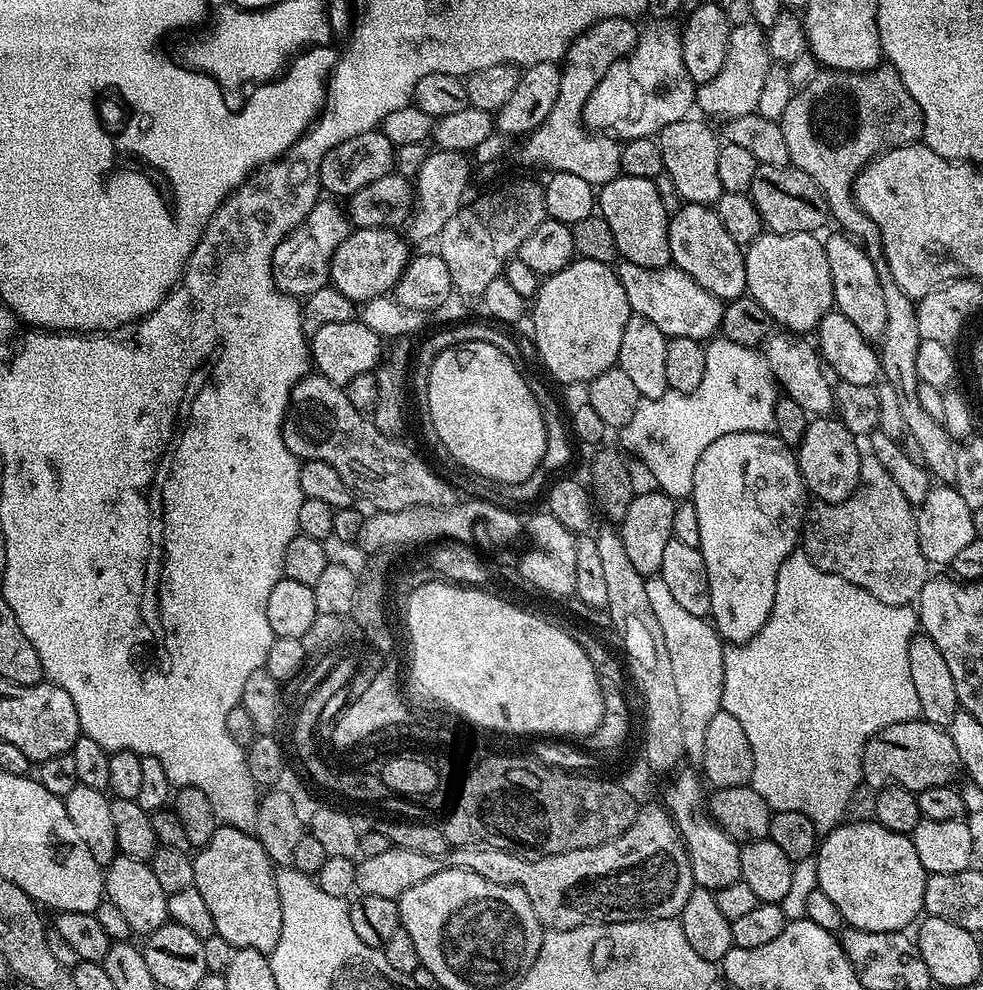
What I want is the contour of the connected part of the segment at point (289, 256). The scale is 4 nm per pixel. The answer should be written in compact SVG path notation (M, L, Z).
M332 198L317 200L300 227L291 232L274 250L272 277L276 280L277 288L287 296L303 298L314 294L314 290L329 287L334 252L338 250L338 246L342 246L350 231L347 211L336 204L339 203Z

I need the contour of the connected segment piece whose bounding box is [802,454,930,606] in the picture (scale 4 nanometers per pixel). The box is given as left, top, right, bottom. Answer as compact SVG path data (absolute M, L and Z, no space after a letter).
M871 454L860 457L860 486L850 498L841 504L817 503L807 513L802 529L802 551L815 568L842 578L853 589L890 606L908 606L919 601L922 586L930 578L930 563L919 548L913 505L908 503L902 490L894 486L894 480L886 474L886 468L878 458Z

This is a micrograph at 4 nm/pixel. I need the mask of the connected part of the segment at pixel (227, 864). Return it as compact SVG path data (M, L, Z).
M217 827L210 842L206 842L203 848L192 856L192 865L194 887L198 890L198 894L202 894L210 914L214 917L216 935L226 938L226 942L230 942L235 949L253 948L270 954L274 946L278 946L278 938L282 938L284 903L278 898L277 869L259 837L242 828Z

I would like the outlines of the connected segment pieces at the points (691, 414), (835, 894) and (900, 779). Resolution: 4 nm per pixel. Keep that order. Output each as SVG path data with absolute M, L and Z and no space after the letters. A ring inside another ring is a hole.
M712 338L704 344L706 354L706 374L702 374L702 382L698 382L698 390L693 392L668 391L662 398L653 400L641 399L638 410L634 410L634 418L619 429L618 438L626 439L625 453L646 464L654 474L659 491L665 492L673 500L680 502L692 491L694 466L698 466L698 458L702 458L702 450L710 446L710 442L718 442L726 434L739 432L766 432L774 429L774 406L778 399L778 385L772 376L771 368L765 360L765 353L755 348L738 346L723 338Z
M844 822L825 836L828 837L819 841L814 853L816 888L834 902L843 923L848 928L867 932L904 932L907 924L916 915L921 915L926 879L911 839L905 833L893 832L877 822Z
M923 718L903 720L874 733L862 753L862 780L869 789L900 785L913 794L930 786L951 785L958 773L956 747L941 725Z

